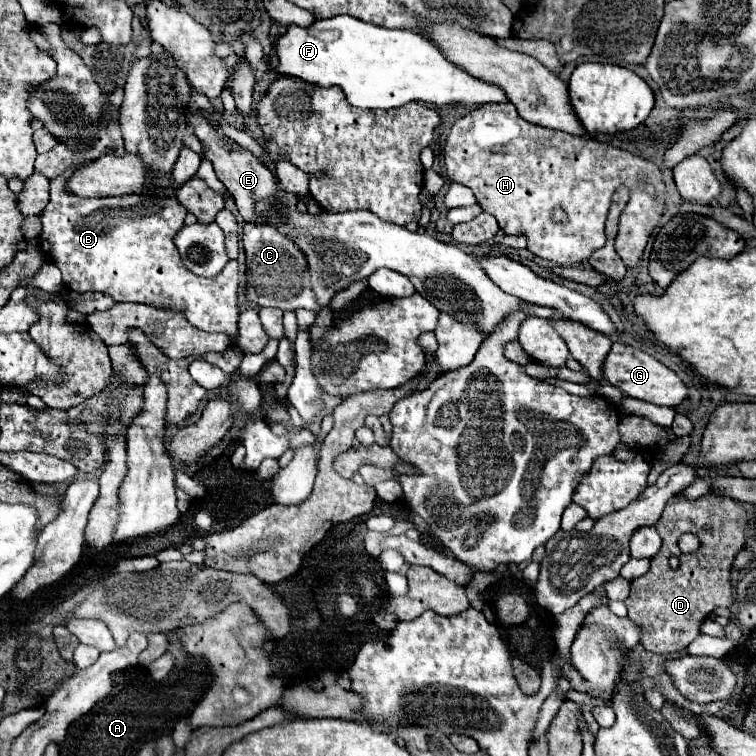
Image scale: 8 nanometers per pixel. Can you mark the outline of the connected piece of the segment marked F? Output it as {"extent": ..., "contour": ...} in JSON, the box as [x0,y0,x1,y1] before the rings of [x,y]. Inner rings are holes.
{"extent":[267,15,507,109],"contour":[[[345,15],[315,21],[311,27],[289,25],[285,33],[277,37],[275,45],[267,53],[267,59],[275,61],[273,71],[281,75],[297,77],[319,87],[341,87],[347,101],[359,109],[393,109],[409,101],[425,101],[435,105],[483,105],[507,101],[505,93],[499,87],[491,87],[485,81],[473,79],[465,71],[461,71],[461,67],[449,63],[445,55],[435,47],[435,43],[425,39],[423,35],[409,29],[385,29],[381,25],[357,21]]]}

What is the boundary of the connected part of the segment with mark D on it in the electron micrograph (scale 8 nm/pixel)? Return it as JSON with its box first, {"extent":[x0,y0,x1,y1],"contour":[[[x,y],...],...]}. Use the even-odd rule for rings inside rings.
{"extent":[625,497,747,655],"contour":[[[681,497],[669,499],[661,519],[655,523],[663,545],[651,559],[651,569],[645,577],[631,581],[631,593],[625,599],[629,619],[641,629],[641,645],[647,651],[669,655],[687,649],[687,645],[699,635],[701,623],[711,615],[715,607],[729,607],[733,603],[733,591],[729,583],[729,571],[735,555],[745,545],[747,535],[747,511],[729,497],[699,497],[687,501]],[[683,533],[693,533],[699,539],[699,549],[693,553],[681,553],[677,541]],[[669,557],[679,557],[679,567],[669,567]]]}

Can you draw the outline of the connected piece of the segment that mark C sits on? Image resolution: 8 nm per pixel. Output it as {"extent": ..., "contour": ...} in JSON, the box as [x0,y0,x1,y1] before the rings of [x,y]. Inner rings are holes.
{"extent":[243,223,321,311],"contour":[[[245,223],[243,225],[243,247],[247,255],[247,301],[251,307],[277,307],[281,311],[295,309],[311,309],[321,311],[315,295],[309,287],[307,263],[301,249],[277,229],[261,223]]]}

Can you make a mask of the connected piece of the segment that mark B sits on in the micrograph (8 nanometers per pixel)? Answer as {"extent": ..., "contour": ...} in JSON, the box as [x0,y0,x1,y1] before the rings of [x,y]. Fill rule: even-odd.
{"extent":[39,160,239,341],"contour":[[[77,160],[61,174],[61,177],[57,177],[57,179],[51,181],[51,199],[49,199],[47,207],[41,213],[42,232],[39,238],[39,244],[42,251],[49,253],[51,259],[55,261],[55,265],[61,269],[63,283],[71,291],[79,291],[79,293],[85,293],[85,291],[101,291],[105,295],[111,295],[115,301],[133,301],[133,303],[143,303],[143,305],[151,305],[151,307],[159,307],[159,309],[179,311],[179,313],[183,313],[185,319],[189,319],[189,323],[193,323],[193,327],[197,327],[201,331],[209,331],[209,333],[225,333],[225,335],[229,335],[231,341],[237,341],[237,319],[239,319],[239,311],[237,311],[239,267],[237,267],[237,261],[229,261],[225,265],[225,269],[217,277],[213,277],[213,279],[205,279],[205,277],[193,275],[189,269],[185,269],[185,265],[181,263],[179,253],[177,253],[177,249],[173,245],[173,237],[185,225],[183,219],[187,215],[187,211],[181,207],[181,203],[177,199],[171,199],[171,197],[165,197],[165,195],[161,195],[159,199],[155,195],[147,195],[147,197],[145,195],[121,195],[121,197],[103,197],[103,199],[81,199],[77,195],[65,193],[65,183],[71,178],[73,171],[83,163],[83,161]]]}

